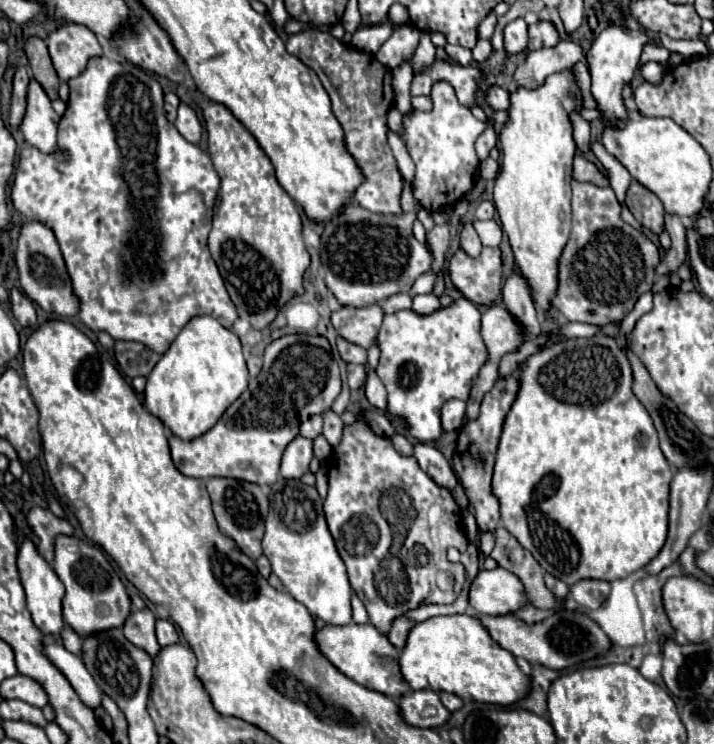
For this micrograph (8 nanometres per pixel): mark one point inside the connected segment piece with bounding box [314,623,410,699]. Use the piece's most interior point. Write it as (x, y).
(361, 652)

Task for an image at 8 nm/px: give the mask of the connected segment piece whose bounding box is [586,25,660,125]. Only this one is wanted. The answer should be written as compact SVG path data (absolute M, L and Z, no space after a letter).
M610 25L594 39L590 51L586 53L586 59L588 59L588 69L592 75L592 95L598 107L602 109L606 123L622 125L626 121L626 109L620 95L622 87L632 81L644 45L658 37L660 37L658 33L652 33L648 29L628 29L624 25Z

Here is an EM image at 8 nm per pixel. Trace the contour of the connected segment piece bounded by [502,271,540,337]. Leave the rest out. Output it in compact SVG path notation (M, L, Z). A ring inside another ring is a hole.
M512 271L508 275L504 289L502 289L502 297L504 297L506 309L512 311L512 315L516 315L516 319L520 319L520 323L524 325L526 335L538 337L540 335L540 323L536 317L534 297L532 297L528 281L518 271Z

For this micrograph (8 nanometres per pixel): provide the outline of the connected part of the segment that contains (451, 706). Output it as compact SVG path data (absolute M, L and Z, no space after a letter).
M442 691L442 693L440 693L440 699L442 699L442 705L444 705L448 711L456 711L456 709L462 707L462 699L456 697L456 695L452 695L452 693Z

